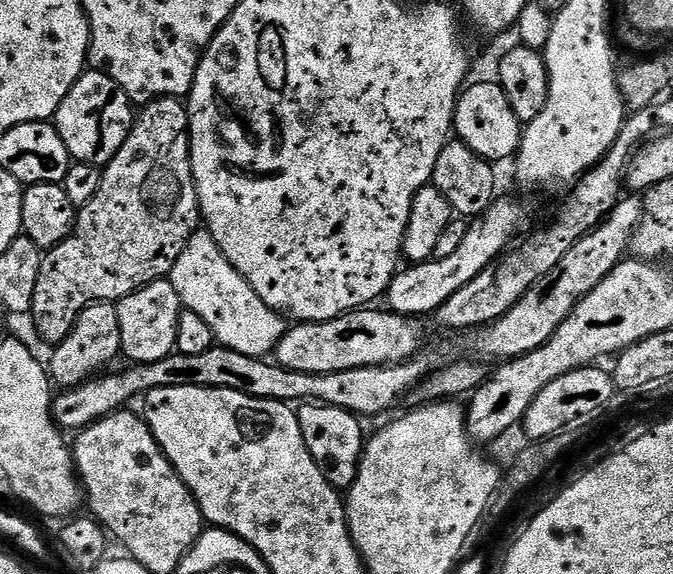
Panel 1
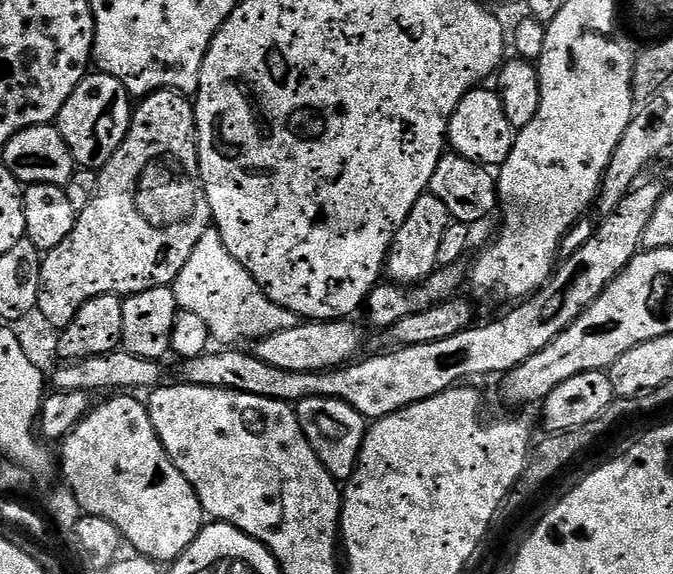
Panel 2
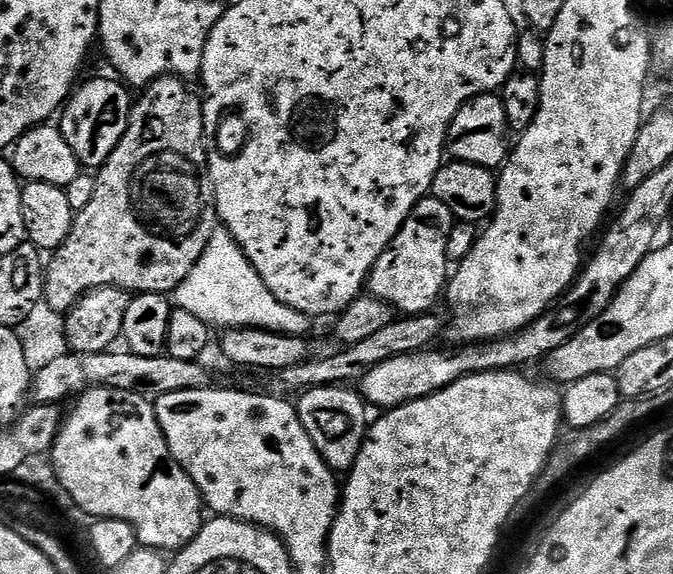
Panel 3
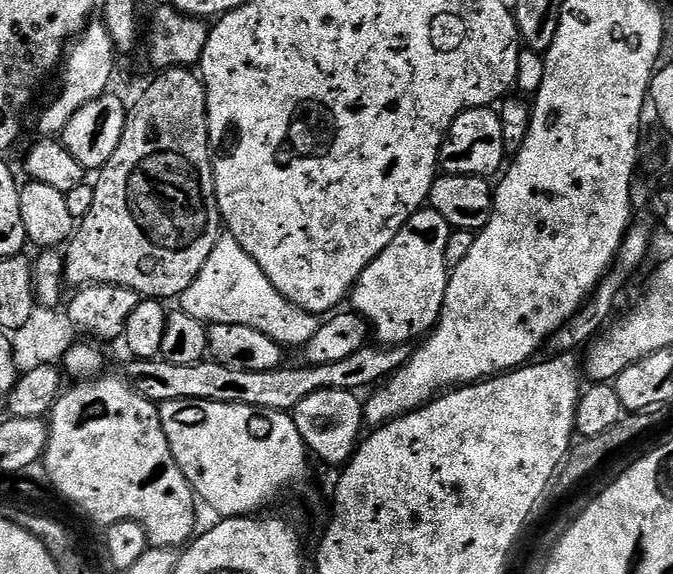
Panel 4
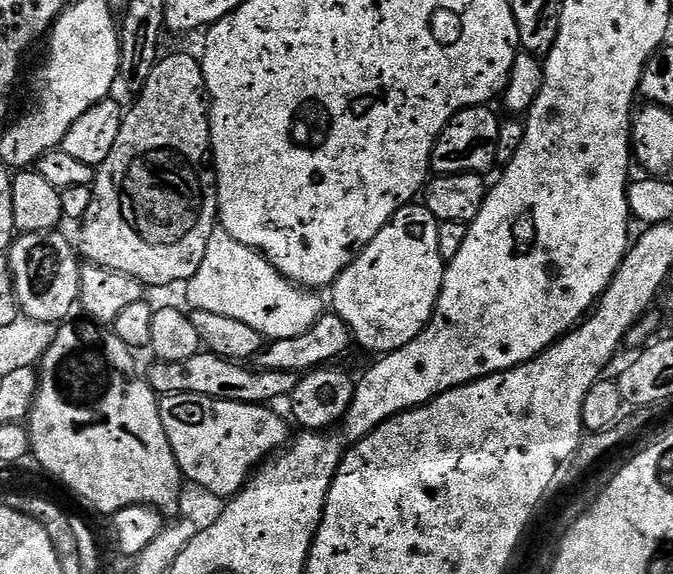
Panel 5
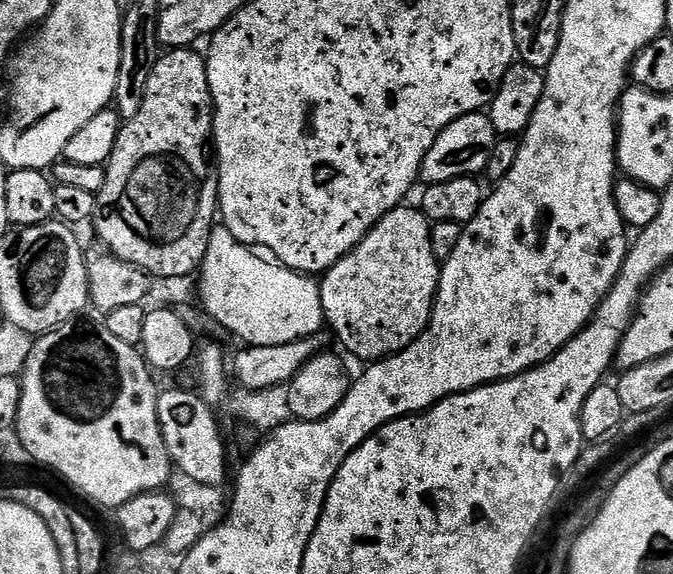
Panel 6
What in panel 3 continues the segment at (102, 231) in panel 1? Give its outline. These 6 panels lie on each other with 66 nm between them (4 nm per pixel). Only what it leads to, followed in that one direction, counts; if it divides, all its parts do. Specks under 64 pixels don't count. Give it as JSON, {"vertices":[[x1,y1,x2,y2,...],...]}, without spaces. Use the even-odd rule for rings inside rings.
{"vertices":[[159,76,139,93,140,100,138,96,138,99,133,103,132,113,128,116,126,134,122,134,122,142,118,142,114,154,110,154,108,161,95,173,96,189,94,190,94,198,90,198,90,206,86,206,86,210,75,213,72,229,66,242,61,248,55,249,51,253,52,261,50,259,47,261,44,274,43,301,56,312,68,313,80,301,81,296,93,292,96,288,120,288,129,294,142,292,175,293,178,285,186,278,186,274,190,274,190,270,194,270,198,258,202,258,212,235,218,231,218,217,212,193,205,185,204,188,200,185,200,179,202,181,205,179,208,166,208,154,204,143,204,106,201,97,197,93,195,96,184,84,187,83,178,76]]}

